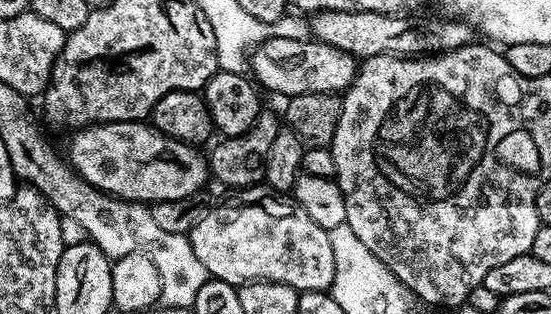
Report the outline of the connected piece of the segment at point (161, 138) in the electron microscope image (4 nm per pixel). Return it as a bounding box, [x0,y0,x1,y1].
[66,121,210,204]

